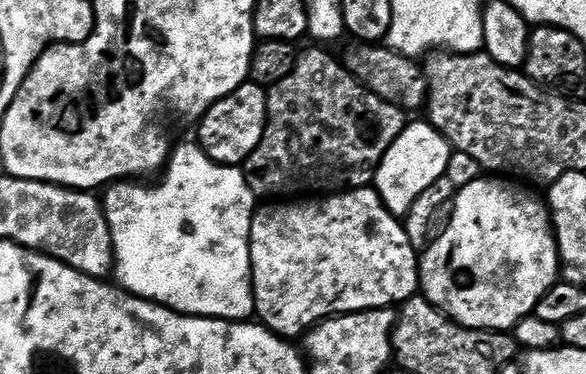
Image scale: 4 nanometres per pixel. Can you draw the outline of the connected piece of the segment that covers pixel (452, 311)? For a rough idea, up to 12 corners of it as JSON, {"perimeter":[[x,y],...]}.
{"perimeter":[[515,180],[459,189],[422,295],[515,330],[561,276],[547,204]]}

